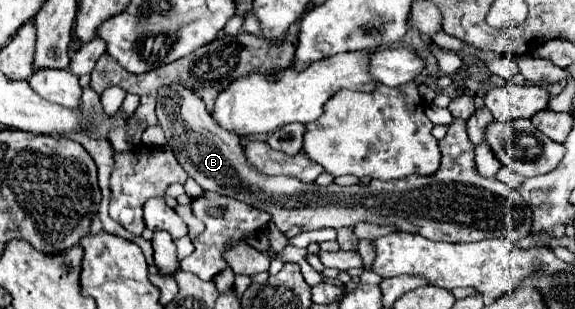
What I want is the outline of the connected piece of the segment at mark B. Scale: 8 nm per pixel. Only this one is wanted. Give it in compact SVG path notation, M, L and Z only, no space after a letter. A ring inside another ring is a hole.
M179 83L163 85L157 93L157 119L159 125L165 131L167 143L171 151L175 153L179 165L187 171L189 177L193 177L203 189L223 193L227 197L235 197L243 203L249 203L257 209L263 209L271 213L273 223L279 227L279 231L289 231L293 225L301 225L303 231L313 231L321 227L347 227L355 225L359 221L367 223L377 223L377 225L397 225L399 231L409 231L409 233L419 233L427 239L433 241L449 241L449 243L467 243L467 241L483 241L491 237L505 237L511 239L511 229L513 229L513 243L521 241L523 237L529 235L531 227L531 211L521 199L521 195L507 187L499 179L485 179L477 173L475 161L473 161L473 145L467 139L467 123L463 119L455 119L447 131L447 135L439 141L441 149L441 167L437 173L429 177L403 177L403 179L393 179L393 181L369 181L367 185L351 185L351 187L339 187L339 185L327 185L319 187L315 183L301 183L293 177L267 177L255 171L251 163L247 163L239 137L233 133L223 131L213 123L209 117L203 99L195 95L189 87L181 87Z

